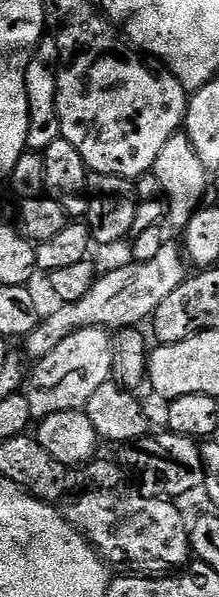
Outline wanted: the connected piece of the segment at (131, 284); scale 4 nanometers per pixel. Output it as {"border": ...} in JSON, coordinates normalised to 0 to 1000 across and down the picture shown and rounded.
{"border":[[[740,407],[694,436],[584,441],[484,462],[479,457],[447,461],[397,492],[361,496],[342,506],[260,513],[210,536],[201,531],[169,549],[110,564],[110,595],[151,606],[215,600],[215,593],[233,593],[233,586],[251,586],[288,566],[324,566],[324,559],[365,549],[548,553],[639,544],[639,536],[676,538],[726,506],[744,506],[744,499],[763,499],[763,492],[781,492],[781,486],[799,486],[799,479],[817,479],[836,467],[826,439],[790,429],[790,415],[772,409]]]}

